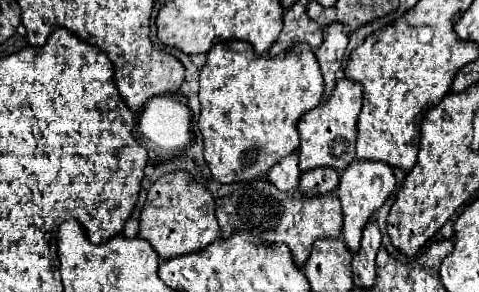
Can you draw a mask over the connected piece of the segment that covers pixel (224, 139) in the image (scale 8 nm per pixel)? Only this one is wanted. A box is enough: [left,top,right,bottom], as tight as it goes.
[200,40,324,184]

